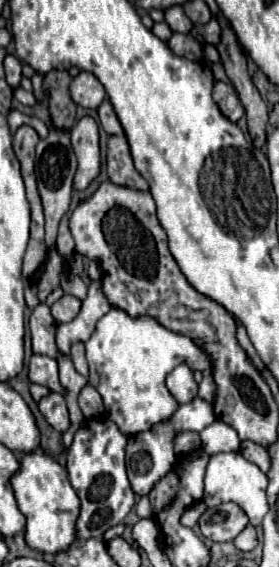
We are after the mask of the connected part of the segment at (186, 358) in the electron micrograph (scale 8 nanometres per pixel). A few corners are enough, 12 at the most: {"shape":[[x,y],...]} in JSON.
{"shape":[[111,308],[85,342],[89,384],[123,434],[177,410],[165,376],[207,352]]}

